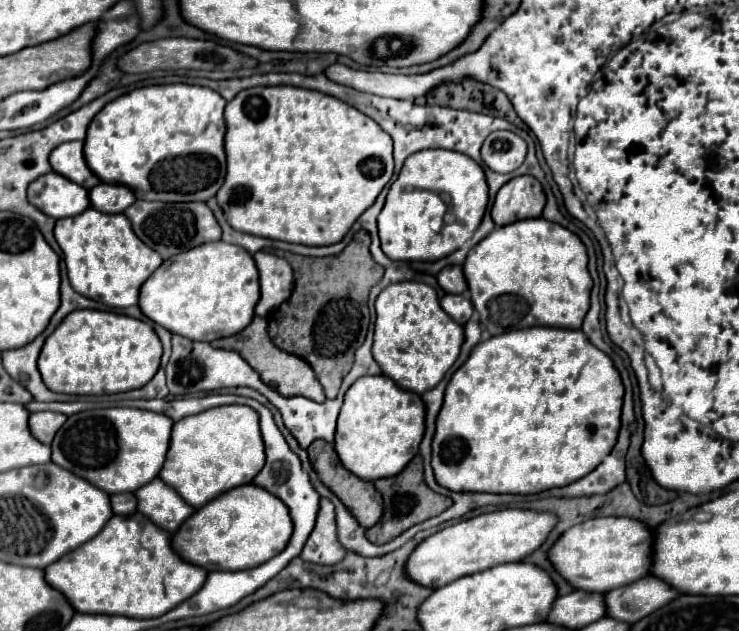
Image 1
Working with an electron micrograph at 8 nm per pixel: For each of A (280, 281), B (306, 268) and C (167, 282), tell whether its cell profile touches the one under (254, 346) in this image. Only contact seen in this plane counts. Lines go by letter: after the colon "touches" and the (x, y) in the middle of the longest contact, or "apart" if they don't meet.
A: touches (260, 315)
B: touches (296, 355)
C: touches (241, 329)

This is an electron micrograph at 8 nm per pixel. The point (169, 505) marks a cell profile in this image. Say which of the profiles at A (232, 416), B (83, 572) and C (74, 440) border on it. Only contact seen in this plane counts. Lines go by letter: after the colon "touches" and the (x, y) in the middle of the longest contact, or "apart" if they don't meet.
A: touches (176, 492)
B: touches (154, 523)
C: touches (144, 484)

